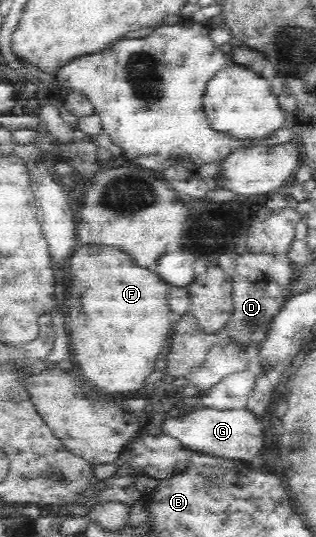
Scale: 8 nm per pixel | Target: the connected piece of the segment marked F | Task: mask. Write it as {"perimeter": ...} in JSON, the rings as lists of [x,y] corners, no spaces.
{"perimeter":[[[78,247],[74,251],[74,255],[72,255],[72,259],[70,259],[70,279],[72,279],[72,297],[70,297],[70,305],[68,305],[70,311],[68,311],[66,329],[68,329],[68,335],[70,335],[68,337],[68,345],[74,351],[71,358],[78,363],[78,376],[88,385],[93,386],[103,395],[113,400],[143,395],[146,390],[148,376],[155,372],[154,365],[156,365],[158,355],[160,355],[160,351],[162,351],[165,345],[164,341],[171,336],[172,325],[168,313],[168,291],[170,291],[170,287],[166,283],[162,283],[156,273],[146,271],[146,269],[138,269],[138,266],[130,261],[130,257],[126,257],[124,253],[120,253],[118,249],[112,249],[111,247],[108,247],[108,249],[106,247]]]}

